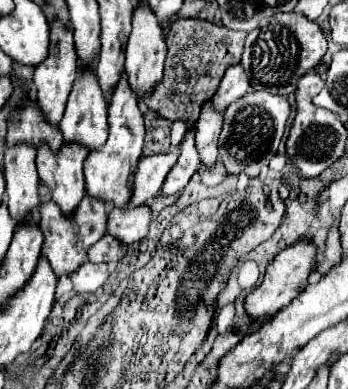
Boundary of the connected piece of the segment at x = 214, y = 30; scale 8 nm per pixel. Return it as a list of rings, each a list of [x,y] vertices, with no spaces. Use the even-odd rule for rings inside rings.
[[[176,19],[166,33],[166,65],[164,79],[142,97],[142,103],[168,121],[184,121],[188,127],[196,123],[200,103],[216,93],[216,87],[232,63],[240,63],[246,33],[228,31],[204,19]]]

